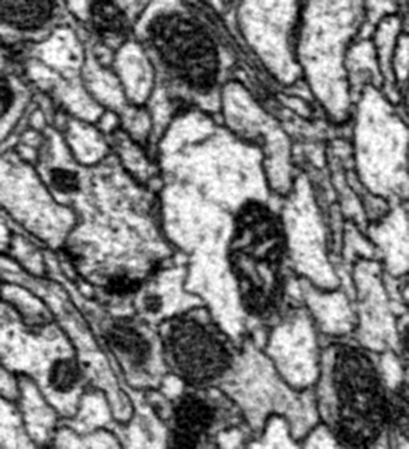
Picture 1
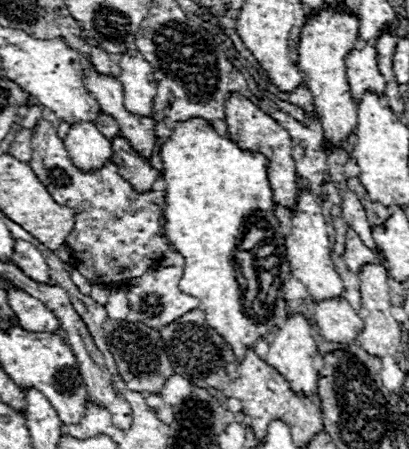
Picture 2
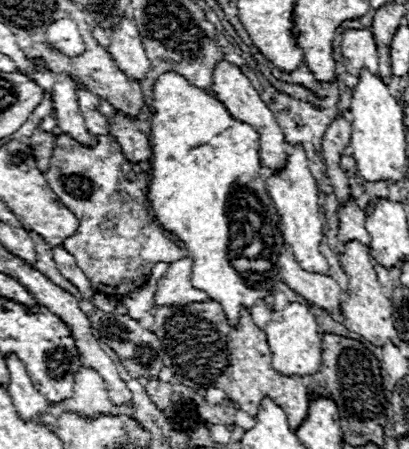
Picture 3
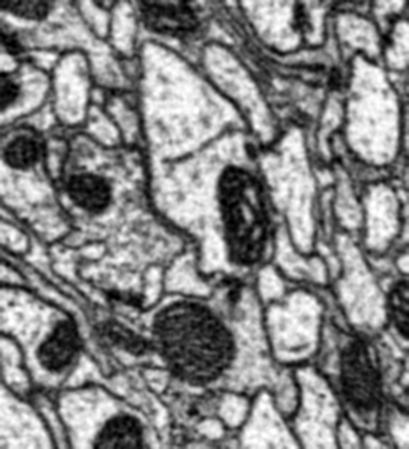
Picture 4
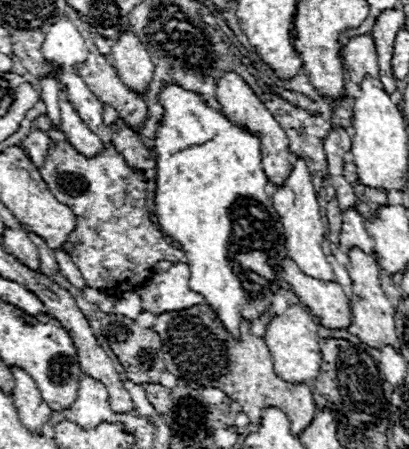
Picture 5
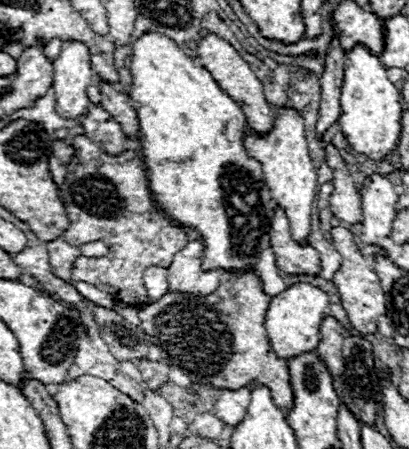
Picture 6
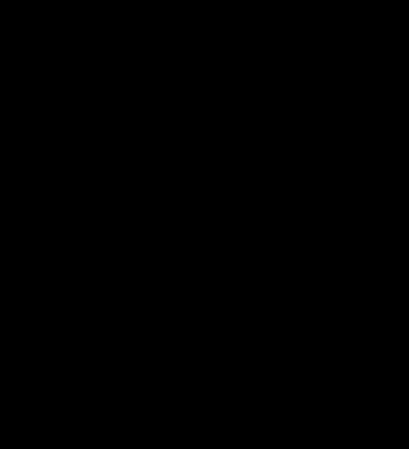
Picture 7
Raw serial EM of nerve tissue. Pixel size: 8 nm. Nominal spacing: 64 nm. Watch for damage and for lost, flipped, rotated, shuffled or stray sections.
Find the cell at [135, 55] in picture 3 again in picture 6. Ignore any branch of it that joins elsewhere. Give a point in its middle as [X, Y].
[121, 10]

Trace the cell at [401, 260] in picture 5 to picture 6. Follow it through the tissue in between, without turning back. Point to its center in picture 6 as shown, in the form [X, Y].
[380, 200]

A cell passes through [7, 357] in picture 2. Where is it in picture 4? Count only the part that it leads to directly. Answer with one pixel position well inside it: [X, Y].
[48, 337]

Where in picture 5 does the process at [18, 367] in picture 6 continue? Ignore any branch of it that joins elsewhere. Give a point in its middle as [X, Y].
[35, 413]

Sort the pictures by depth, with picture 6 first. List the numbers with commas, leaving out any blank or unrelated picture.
6, 4, 3, 5, 1, 2

